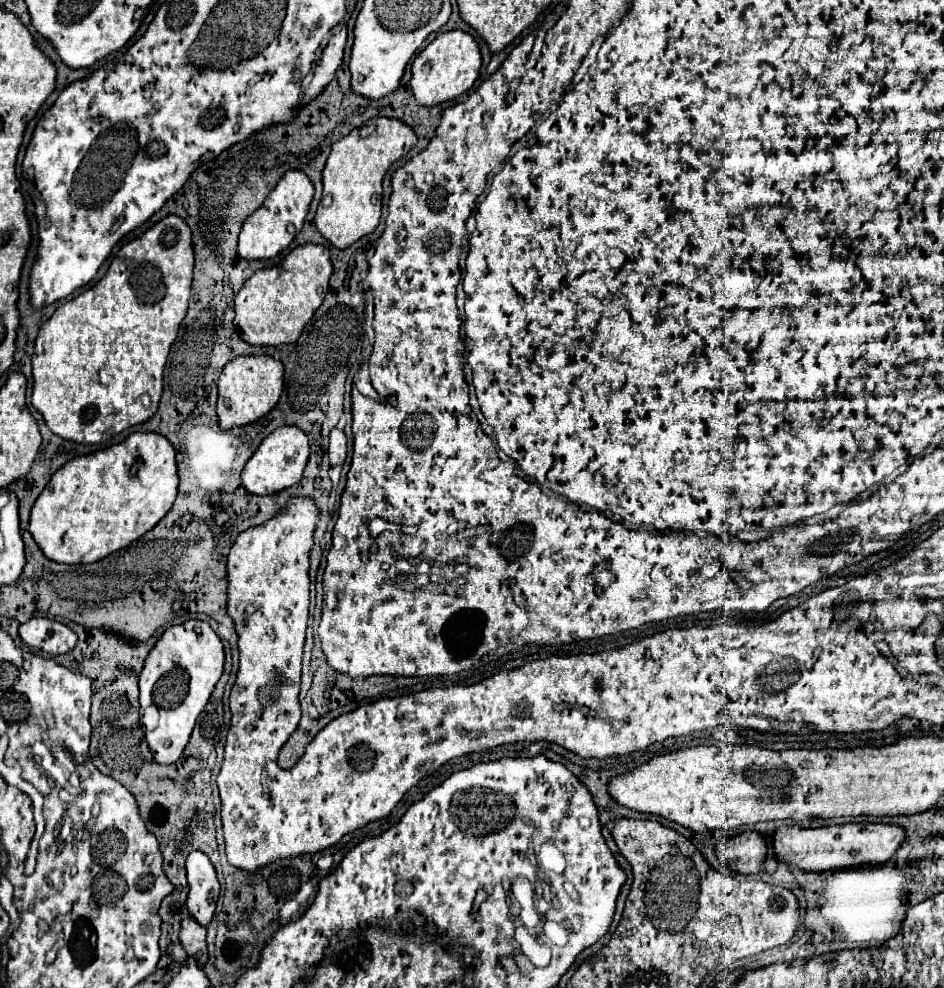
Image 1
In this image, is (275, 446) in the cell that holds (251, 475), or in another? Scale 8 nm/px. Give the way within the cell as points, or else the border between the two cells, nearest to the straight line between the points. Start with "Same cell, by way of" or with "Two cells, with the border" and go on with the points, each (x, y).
Same cell, by way of (258, 471)

